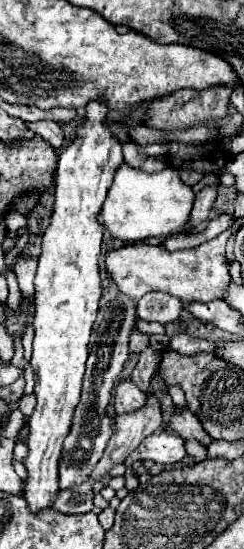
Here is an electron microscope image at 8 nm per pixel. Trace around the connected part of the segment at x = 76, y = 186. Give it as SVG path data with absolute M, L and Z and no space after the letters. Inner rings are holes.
M91 101L87 105L87 117L77 129L77 137L71 145L61 151L55 169L55 211L43 233L43 251L35 275L35 339L29 363L37 379L37 405L29 417L29 455L25 459L29 477L23 487L23 497L31 511L49 507L59 491L57 463L63 439L71 427L71 415L79 403L85 361L89 355L89 337L101 297L99 257L103 225L97 217L113 177L123 163L121 143L105 123L107 113L109 109L103 107L103 103Z

